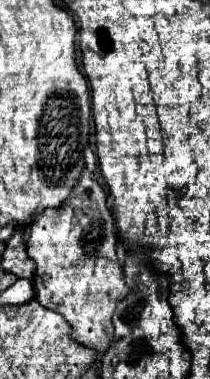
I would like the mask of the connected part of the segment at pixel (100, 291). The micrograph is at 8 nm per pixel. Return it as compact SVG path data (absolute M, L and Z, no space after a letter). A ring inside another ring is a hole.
M84 166L72 194L60 208L46 208L28 224L26 248L36 262L36 300L62 314L72 326L72 338L98 352L98 358L112 342L112 314L116 300L128 294L124 270L116 256L116 224L106 204L104 188Z

